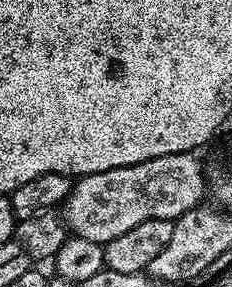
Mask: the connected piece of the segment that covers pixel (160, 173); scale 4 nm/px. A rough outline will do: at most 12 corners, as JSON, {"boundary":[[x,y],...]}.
{"boundary":[[192,152],[80,177],[68,229],[106,245],[198,207]]}

